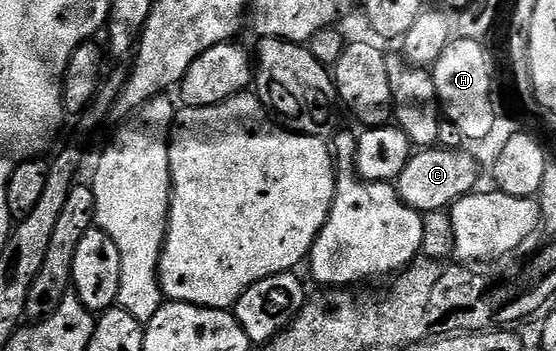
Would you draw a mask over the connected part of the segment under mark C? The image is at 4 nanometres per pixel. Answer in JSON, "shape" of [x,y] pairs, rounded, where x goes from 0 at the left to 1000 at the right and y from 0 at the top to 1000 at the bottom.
{"shape":[[[797,413],[773,425],[754,425],[721,481],[714,513],[714,541],[721,573],[728,573],[745,601],[766,607],[809,593],[829,561],[849,553],[862,521],[862,464],[840,430],[802,430]]]}

